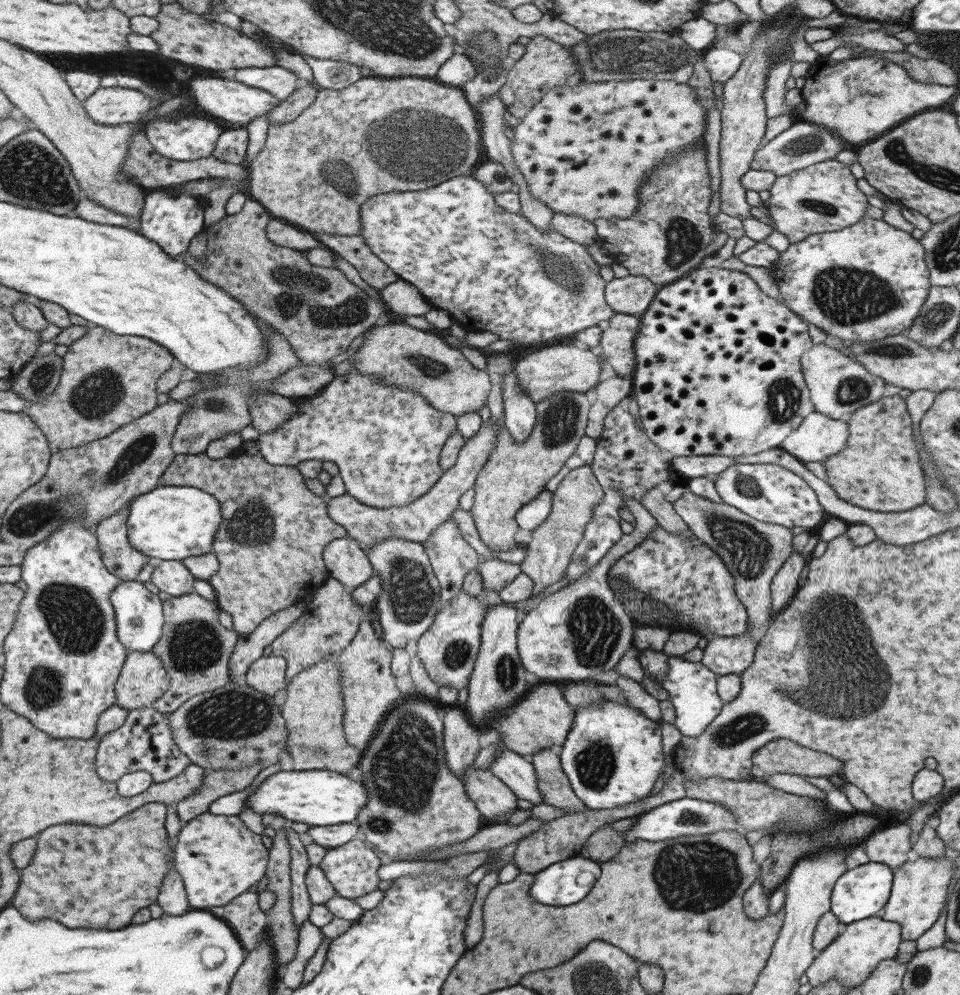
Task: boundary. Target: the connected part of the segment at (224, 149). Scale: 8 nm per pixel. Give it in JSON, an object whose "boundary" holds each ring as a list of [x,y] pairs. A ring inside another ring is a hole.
{"boundary":[[[243,125],[233,129],[222,130],[210,155],[223,162],[244,165],[247,139],[247,131]]]}

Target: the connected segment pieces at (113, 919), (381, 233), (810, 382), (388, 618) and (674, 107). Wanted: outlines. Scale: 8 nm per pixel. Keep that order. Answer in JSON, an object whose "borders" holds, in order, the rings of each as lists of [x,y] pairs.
{"borders":[[[[150,802],[142,804],[107,826],[72,822],[49,826],[38,832],[35,836],[36,849],[30,863],[19,870],[20,879],[8,906],[13,906],[29,922],[53,918],[67,928],[101,928],[111,931],[128,926],[138,910],[156,902],[163,877],[171,866],[171,849],[164,829],[166,812],[167,807],[163,803]]],[[[459,175],[440,181],[435,186],[424,188],[423,190],[405,191],[405,192],[384,192],[375,194],[371,198],[365,200],[365,204],[359,210],[359,218],[361,218],[361,235],[363,242],[370,248],[370,251],[381,262],[384,262],[389,270],[392,270],[399,279],[412,284],[427,300],[431,307],[446,310],[451,316],[455,328],[459,330],[467,330],[468,332],[482,331],[493,332],[499,335],[501,340],[513,340],[511,348],[516,346],[527,346],[527,348],[535,348],[541,342],[549,342],[549,340],[559,340],[559,338],[567,338],[571,334],[575,334],[585,330],[586,328],[596,326],[597,328],[607,328],[608,320],[614,315],[614,310],[604,300],[604,286],[606,281],[598,275],[598,264],[591,259],[585,251],[587,244],[577,244],[562,234],[553,231],[553,227],[545,233],[541,233],[531,225],[521,214],[513,214],[503,210],[494,203],[494,196],[487,192],[487,189],[470,175]]],[[[822,343],[812,345],[800,358],[800,367],[804,383],[808,388],[808,397],[814,411],[833,420],[845,419],[850,412],[871,404],[883,396],[886,382],[869,374],[853,358],[843,355],[833,347]]],[[[389,537],[363,549],[373,573],[380,579],[380,591],[373,603],[382,640],[393,649],[403,649],[409,640],[417,640],[425,632],[441,609],[440,586],[421,543]]],[[[609,80],[605,83],[579,82],[573,87],[549,89],[538,104],[534,104],[525,117],[519,119],[519,124],[512,129],[513,137],[510,138],[511,154],[523,178],[527,183],[528,191],[537,197],[553,213],[577,215],[594,224],[595,219],[627,219],[636,211],[638,203],[638,190],[644,178],[659,164],[674,159],[679,151],[687,145],[703,142],[705,114],[699,104],[697,96],[691,88],[684,84],[675,83],[675,80]]]]}

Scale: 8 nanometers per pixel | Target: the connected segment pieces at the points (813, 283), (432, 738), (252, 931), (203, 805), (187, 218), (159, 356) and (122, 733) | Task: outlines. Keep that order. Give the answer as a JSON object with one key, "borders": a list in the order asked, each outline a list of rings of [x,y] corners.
{"borders":[[[[863,216],[863,218],[859,219],[855,224],[851,224],[851,226],[846,226],[837,231],[813,234],[807,236],[805,240],[801,240],[801,242],[791,243],[785,251],[778,254],[778,259],[775,264],[769,266],[769,270],[776,281],[780,294],[779,299],[783,298],[781,301],[784,302],[786,307],[791,309],[791,312],[794,312],[797,316],[800,316],[805,323],[813,324],[813,326],[821,329],[825,334],[836,336],[844,342],[865,342],[875,339],[879,340],[886,336],[899,335],[911,326],[913,319],[919,314],[920,306],[927,298],[928,290],[931,287],[928,281],[929,273],[923,260],[923,255],[924,250],[921,243],[919,243],[917,234],[909,234],[898,228],[893,228],[893,226],[889,226],[882,219],[875,220]]],[[[417,692],[408,697],[403,696],[401,704],[395,710],[391,710],[391,712],[384,716],[384,719],[381,721],[381,726],[376,728],[377,732],[375,732],[375,736],[371,738],[369,746],[363,750],[363,754],[359,758],[359,766],[357,767],[361,770],[362,785],[366,790],[366,803],[357,811],[357,816],[354,818],[354,821],[358,823],[358,828],[363,832],[365,841],[376,849],[379,849],[389,858],[389,861],[427,860],[426,856],[431,851],[442,849],[447,845],[462,843],[468,838],[471,838],[481,828],[483,822],[480,812],[465,794],[461,779],[457,778],[450,771],[450,768],[447,768],[442,741],[442,719],[438,707],[438,703],[417,694]]],[[[242,892],[227,904],[210,911],[233,930],[245,952],[257,947],[259,935],[265,930],[267,917],[265,912],[259,909],[255,892]]],[[[253,763],[237,770],[205,772],[201,784],[189,796],[174,804],[180,822],[185,823],[203,814],[213,800],[247,788],[259,771],[260,764]]],[[[170,188],[146,191],[137,233],[158,244],[167,256],[178,258],[188,250],[190,240],[203,230],[205,205],[206,200],[203,196],[194,197],[187,193],[174,195]]],[[[90,325],[85,334],[74,340],[62,356],[60,377],[54,391],[39,402],[27,404],[25,414],[41,430],[42,436],[47,440],[49,454],[103,439],[157,406],[157,379],[173,362],[174,356],[152,340],[116,335],[106,328]]],[[[151,707],[132,709],[119,728],[107,732],[97,741],[95,772],[100,779],[112,783],[120,776],[135,771],[148,772],[153,783],[160,783],[177,776],[190,763],[173,742],[164,714]]]]}

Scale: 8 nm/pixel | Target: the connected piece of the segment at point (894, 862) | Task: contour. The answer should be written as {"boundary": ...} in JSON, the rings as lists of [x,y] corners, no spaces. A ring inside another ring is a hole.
{"boundary":[[[907,822],[895,826],[879,826],[864,840],[870,861],[886,864],[891,870],[905,862],[911,848],[910,828]]]}

